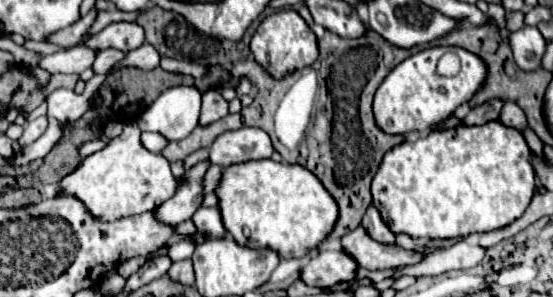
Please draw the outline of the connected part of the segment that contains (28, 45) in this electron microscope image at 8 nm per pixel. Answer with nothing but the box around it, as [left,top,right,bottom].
[23,40,70,60]

